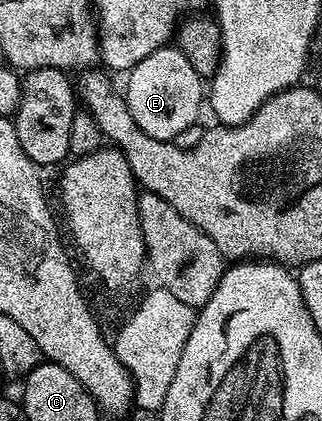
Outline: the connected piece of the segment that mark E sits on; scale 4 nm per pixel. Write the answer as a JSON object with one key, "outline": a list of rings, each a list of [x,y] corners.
{"outline":[[[168,45],[157,48],[149,53],[149,57],[132,67],[126,79],[127,108],[133,121],[137,121],[139,128],[149,133],[149,137],[173,141],[177,133],[200,122],[199,110],[202,107],[204,110],[205,107],[205,83],[197,69],[193,69],[193,65],[185,61],[178,47]]]}

